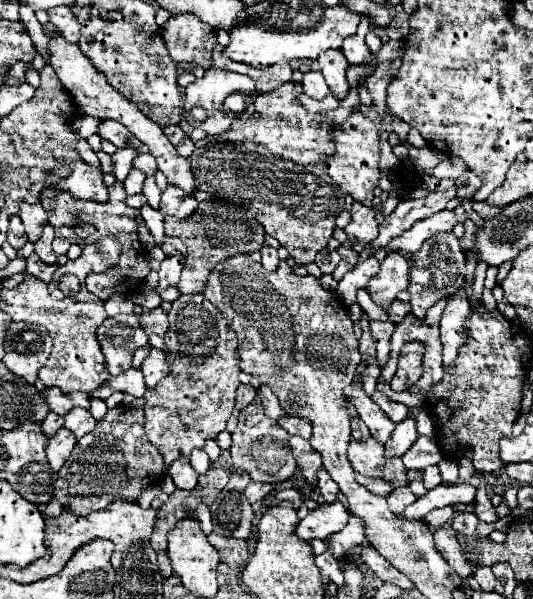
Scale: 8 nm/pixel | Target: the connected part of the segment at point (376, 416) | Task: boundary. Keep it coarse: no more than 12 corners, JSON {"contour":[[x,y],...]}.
{"contour":[[349,385],[347,399],[373,439],[387,443],[395,423],[363,389]]}

